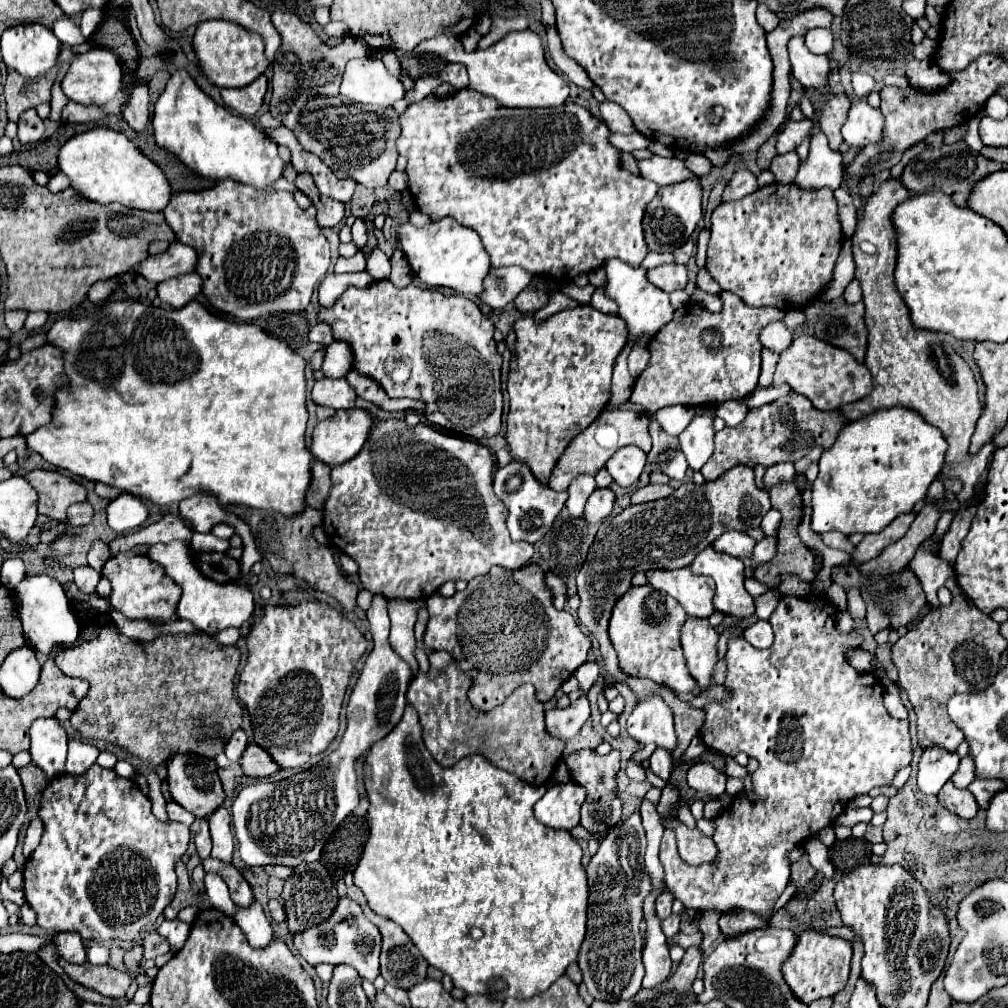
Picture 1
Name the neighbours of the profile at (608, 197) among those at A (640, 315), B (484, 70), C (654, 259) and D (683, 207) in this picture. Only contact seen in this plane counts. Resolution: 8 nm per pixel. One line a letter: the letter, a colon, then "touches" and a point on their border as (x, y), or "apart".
A: touches (623, 262)
B: touches (511, 107)
C: touches (643, 260)
D: touches (643, 219)

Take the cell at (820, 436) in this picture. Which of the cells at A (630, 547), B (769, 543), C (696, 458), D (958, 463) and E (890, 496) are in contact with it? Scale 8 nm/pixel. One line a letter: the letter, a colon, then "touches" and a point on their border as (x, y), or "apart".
A: touches (727, 469)
B: apart
C: touches (711, 453)
D: touches (844, 414)
E: touches (836, 438)

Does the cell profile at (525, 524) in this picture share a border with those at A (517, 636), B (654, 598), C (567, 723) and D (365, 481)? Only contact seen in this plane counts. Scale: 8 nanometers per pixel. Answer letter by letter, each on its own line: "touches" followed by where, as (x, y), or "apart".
A: apart
B: apart
C: apart
D: touches (506, 512)

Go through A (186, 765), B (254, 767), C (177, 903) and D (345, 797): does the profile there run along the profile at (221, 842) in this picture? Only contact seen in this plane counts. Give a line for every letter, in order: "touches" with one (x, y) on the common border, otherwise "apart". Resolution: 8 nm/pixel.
A: touches (214, 810)
B: apart
C: apart
D: touches (232, 825)

